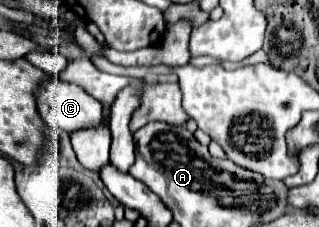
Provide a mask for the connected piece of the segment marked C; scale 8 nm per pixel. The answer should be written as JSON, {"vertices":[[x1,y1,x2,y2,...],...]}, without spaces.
{"vertices":[[51,79,37,91,37,109,53,129,65,133,81,129,97,129,103,125,103,105,87,95,81,87]]}

